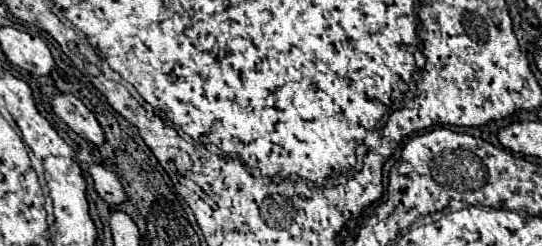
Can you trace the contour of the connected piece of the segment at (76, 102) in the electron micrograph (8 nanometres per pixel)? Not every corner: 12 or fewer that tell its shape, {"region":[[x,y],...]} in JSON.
{"region":[[59,94],[51,102],[81,138],[101,146],[103,130],[93,112],[75,96]]}

